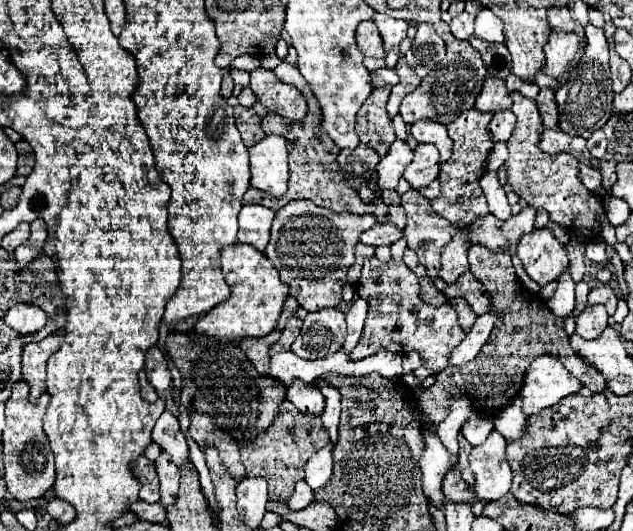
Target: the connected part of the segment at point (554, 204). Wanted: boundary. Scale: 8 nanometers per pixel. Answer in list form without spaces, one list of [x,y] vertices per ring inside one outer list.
[[[519,92],[511,94],[513,106],[511,110],[517,116],[515,130],[507,142],[509,146],[509,158],[507,158],[507,174],[509,184],[515,188],[515,194],[523,200],[527,200],[529,206],[541,206],[549,212],[551,220],[569,228],[569,230],[583,230],[589,238],[599,238],[601,226],[607,222],[605,210],[603,210],[603,198],[589,192],[583,182],[579,180],[579,162],[571,154],[557,154],[549,156],[541,152],[539,148],[539,134],[543,130],[541,116],[537,110],[535,100],[521,96]]]

